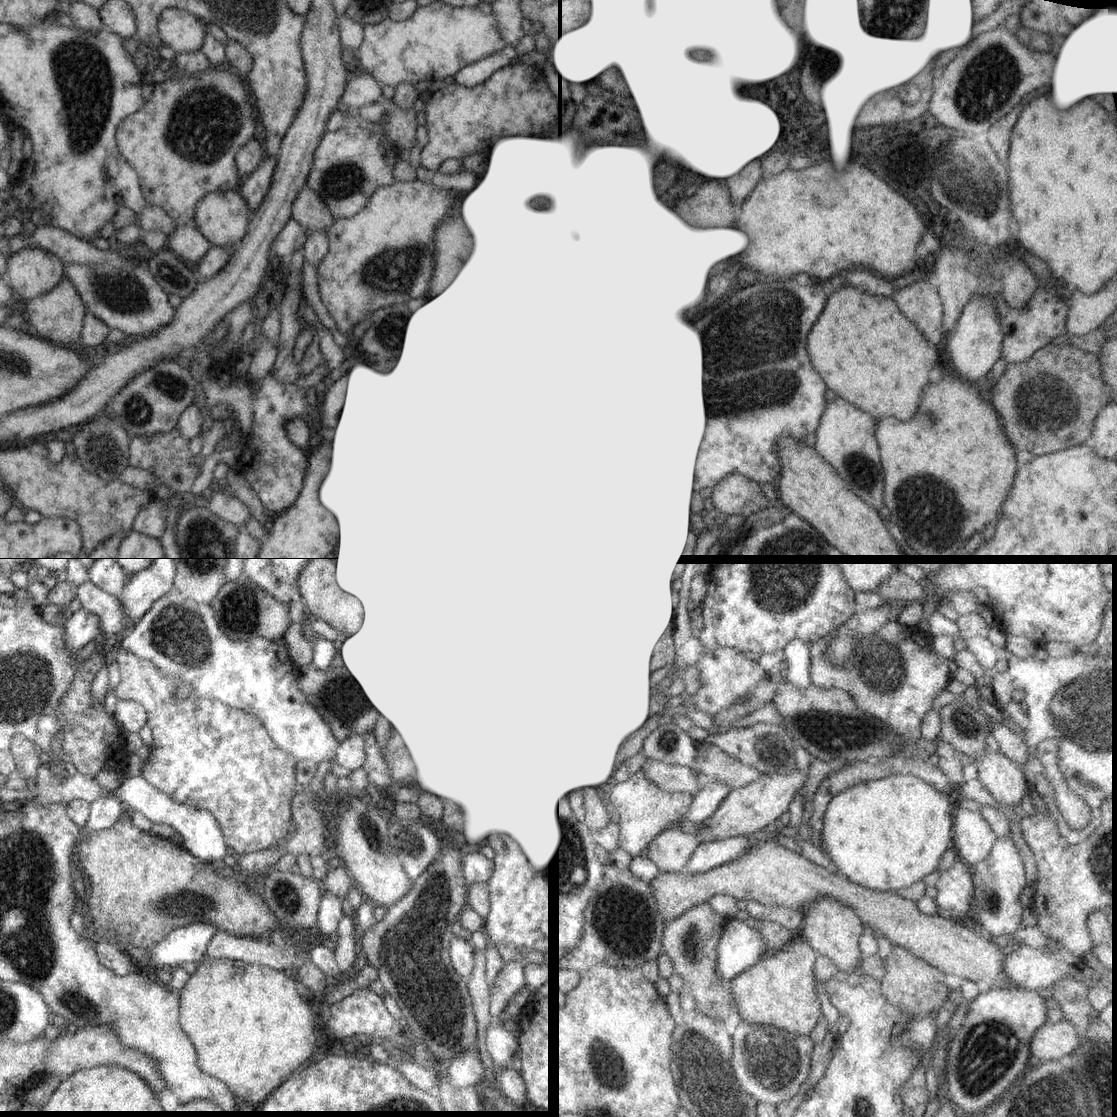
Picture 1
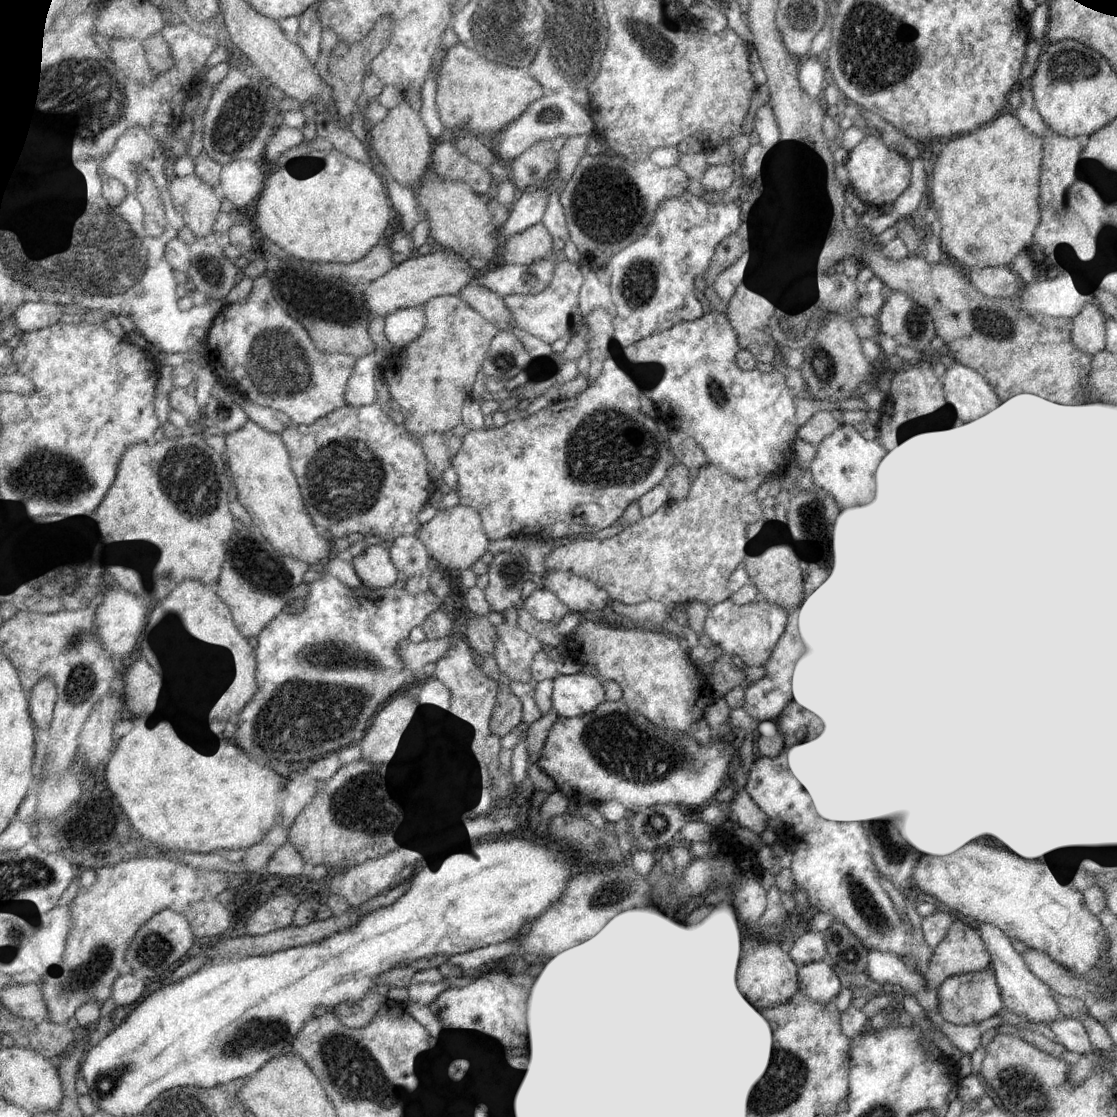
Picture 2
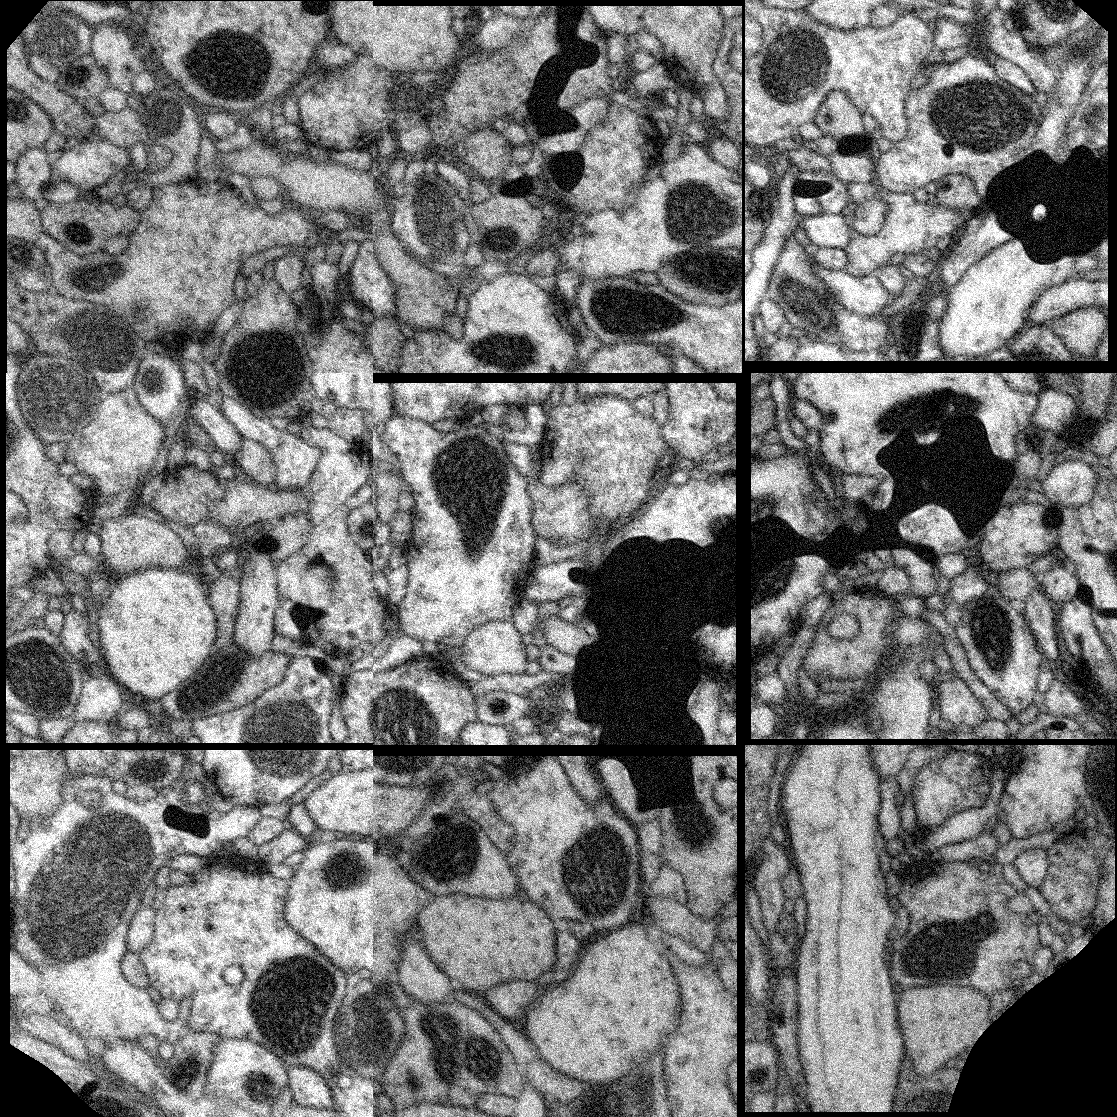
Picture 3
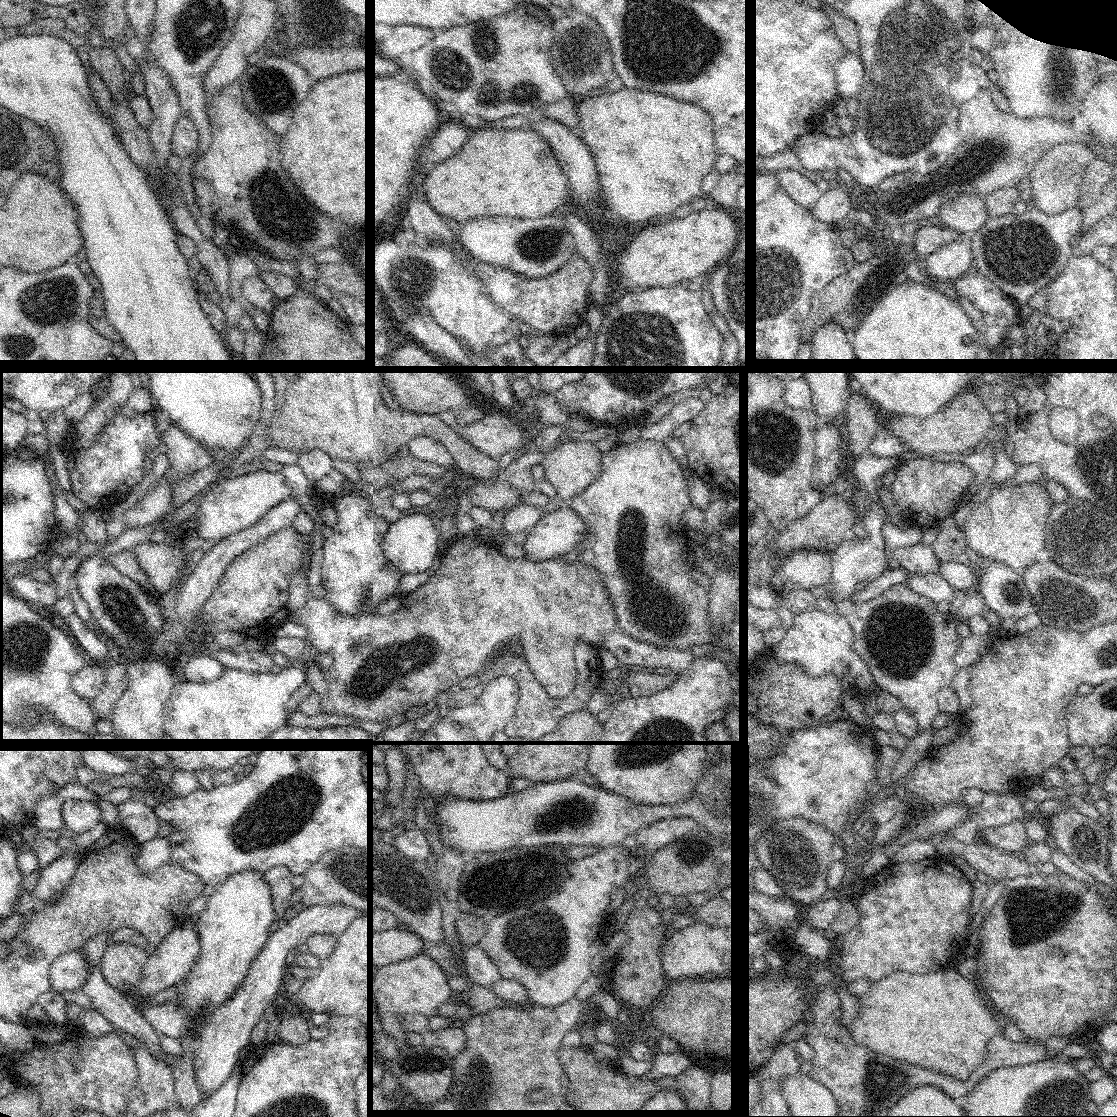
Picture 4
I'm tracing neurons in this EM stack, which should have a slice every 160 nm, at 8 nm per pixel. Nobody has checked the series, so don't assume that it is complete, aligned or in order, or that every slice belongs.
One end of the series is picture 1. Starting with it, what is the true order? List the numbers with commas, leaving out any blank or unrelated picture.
1, 2, 3, 4

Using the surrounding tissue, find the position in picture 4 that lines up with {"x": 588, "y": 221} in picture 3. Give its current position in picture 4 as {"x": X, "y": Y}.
{"x": 632, "y": 884}

